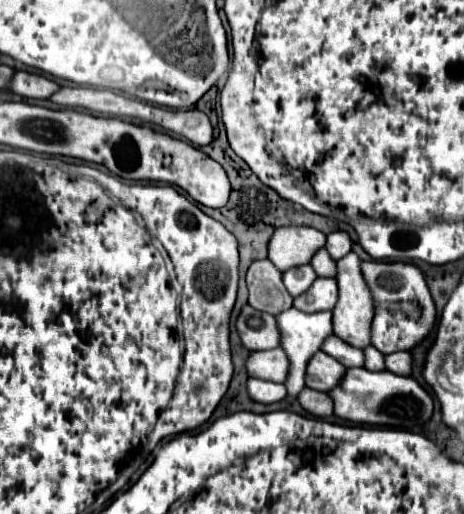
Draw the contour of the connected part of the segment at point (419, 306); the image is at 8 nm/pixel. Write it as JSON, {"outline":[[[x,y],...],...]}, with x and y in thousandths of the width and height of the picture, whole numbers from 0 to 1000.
{"outline":[[[780,508],[776,523],[806,586],[806,617],[797,628],[802,671],[828,691],[888,679],[922,652],[940,621],[935,586],[909,527],[897,516],[862,508]]]}

